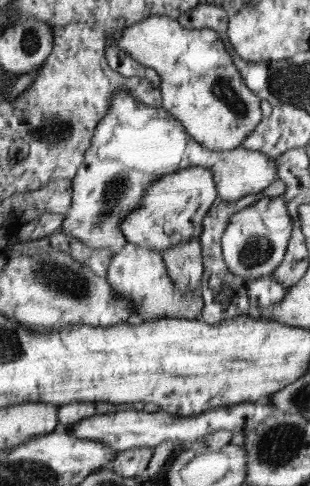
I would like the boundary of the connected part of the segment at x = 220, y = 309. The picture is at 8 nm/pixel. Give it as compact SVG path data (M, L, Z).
M263 193L249 194L243 196L240 200L227 201L223 200L220 195L215 198L213 207L203 220L204 231L200 237L202 242L202 257L205 265L205 275L202 280L203 309L196 317L199 321L208 324L218 324L220 321L241 315L252 315L260 317L261 308L279 304L281 298L285 296L287 288L275 281L272 276L261 276L252 280L247 280L241 276L235 275L229 271L225 264L222 253L221 237L230 218L241 209L258 202L265 197Z

